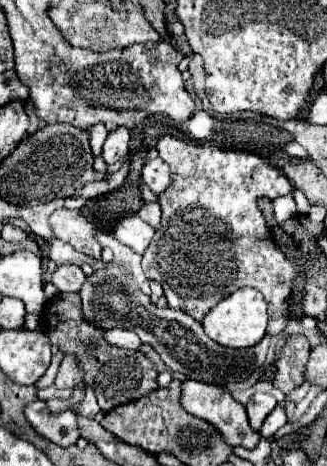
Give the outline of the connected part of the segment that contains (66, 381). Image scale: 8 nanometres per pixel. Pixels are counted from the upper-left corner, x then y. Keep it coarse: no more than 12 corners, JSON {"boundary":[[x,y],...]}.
{"boundary":[[65,355],[55,385],[59,389],[83,383],[73,355]]}

